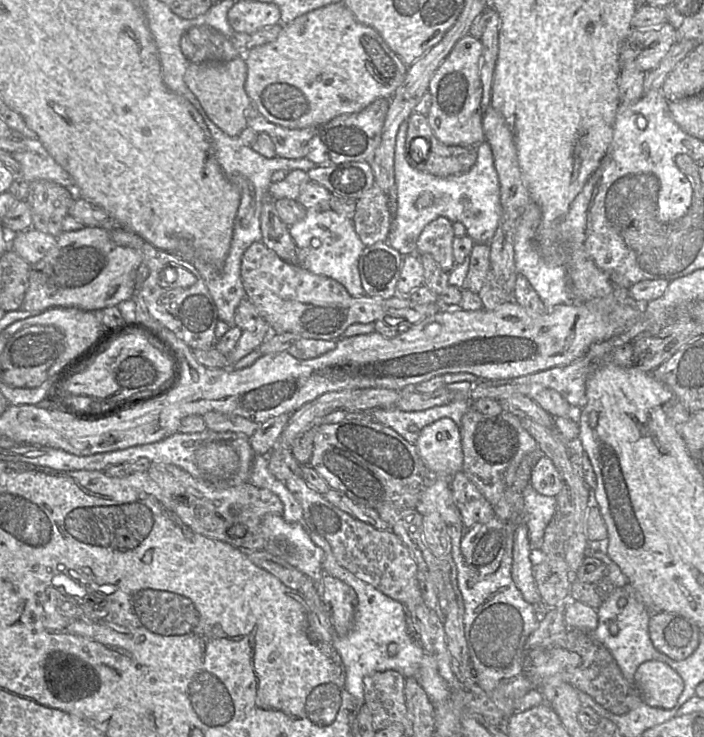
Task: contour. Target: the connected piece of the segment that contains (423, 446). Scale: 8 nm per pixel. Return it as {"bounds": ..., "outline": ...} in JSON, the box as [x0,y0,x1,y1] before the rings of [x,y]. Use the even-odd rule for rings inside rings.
{"bounds":[416,418,463,477],"outline":[[[450,418],[426,426],[416,448],[426,467],[438,477],[452,477],[463,469],[460,427]]]}

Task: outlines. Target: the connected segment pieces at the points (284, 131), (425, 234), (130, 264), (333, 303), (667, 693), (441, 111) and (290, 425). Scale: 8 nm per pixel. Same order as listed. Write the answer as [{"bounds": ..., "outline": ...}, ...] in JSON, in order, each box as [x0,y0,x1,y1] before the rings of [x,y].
[{"bounds":[247,115,315,159],"outline":[[[262,115],[248,119],[247,127],[258,134],[268,134],[274,143],[276,156],[287,159],[305,158],[308,143],[315,134],[315,127],[289,129],[269,122]]]},{"bounds":[416,217,456,273],"outline":[[[439,217],[420,234],[416,253],[432,255],[441,268],[450,273],[456,266],[453,257],[454,239],[453,223],[445,217]]]},{"bounds":[21,227,143,313],"outline":[[[84,227],[76,231],[62,232],[56,245],[39,262],[32,264],[29,285],[21,309],[41,313],[50,308],[76,308],[85,311],[102,311],[132,299],[135,290],[136,271],[143,262],[141,251],[116,244],[110,229]]]},{"bounds":[241,241,443,340],"outline":[[[262,241],[252,243],[244,252],[241,279],[246,297],[270,325],[271,333],[290,332],[304,339],[339,340],[354,323],[376,322],[388,316],[395,320],[405,319],[413,325],[443,308],[440,303],[420,305],[401,295],[382,299],[365,294],[355,298],[338,281],[283,261]]]},{"bounds":[634,660,684,708],"outline":[[[657,660],[642,663],[634,679],[643,701],[656,708],[673,708],[684,690],[682,677],[668,664]]]},{"bounds":[427,34,485,147],"outline":[[[467,34],[456,43],[430,81],[432,106],[427,117],[434,135],[445,145],[477,147],[485,141],[480,79],[482,49],[481,40]]]},{"bounds":[276,389,361,449],"outline":[[[361,389],[327,392],[291,413],[276,447],[292,449],[298,435],[322,423],[323,418],[335,410],[343,409]]]}]

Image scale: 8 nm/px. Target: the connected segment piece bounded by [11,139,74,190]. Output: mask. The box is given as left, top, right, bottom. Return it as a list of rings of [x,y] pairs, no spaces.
[[[23,139],[23,142],[18,143],[20,151],[11,153],[21,166],[20,173],[16,176],[21,176],[29,183],[48,180],[74,190],[71,176],[51,157],[38,139]]]

